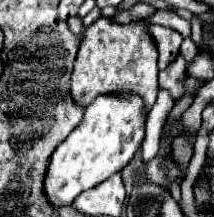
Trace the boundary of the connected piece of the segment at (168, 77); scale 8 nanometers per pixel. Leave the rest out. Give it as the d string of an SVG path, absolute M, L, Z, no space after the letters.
M178 54L178 58L160 72L160 88L172 92L174 100L180 100L184 94L184 86L182 86L182 78L186 72L186 60L182 54Z

